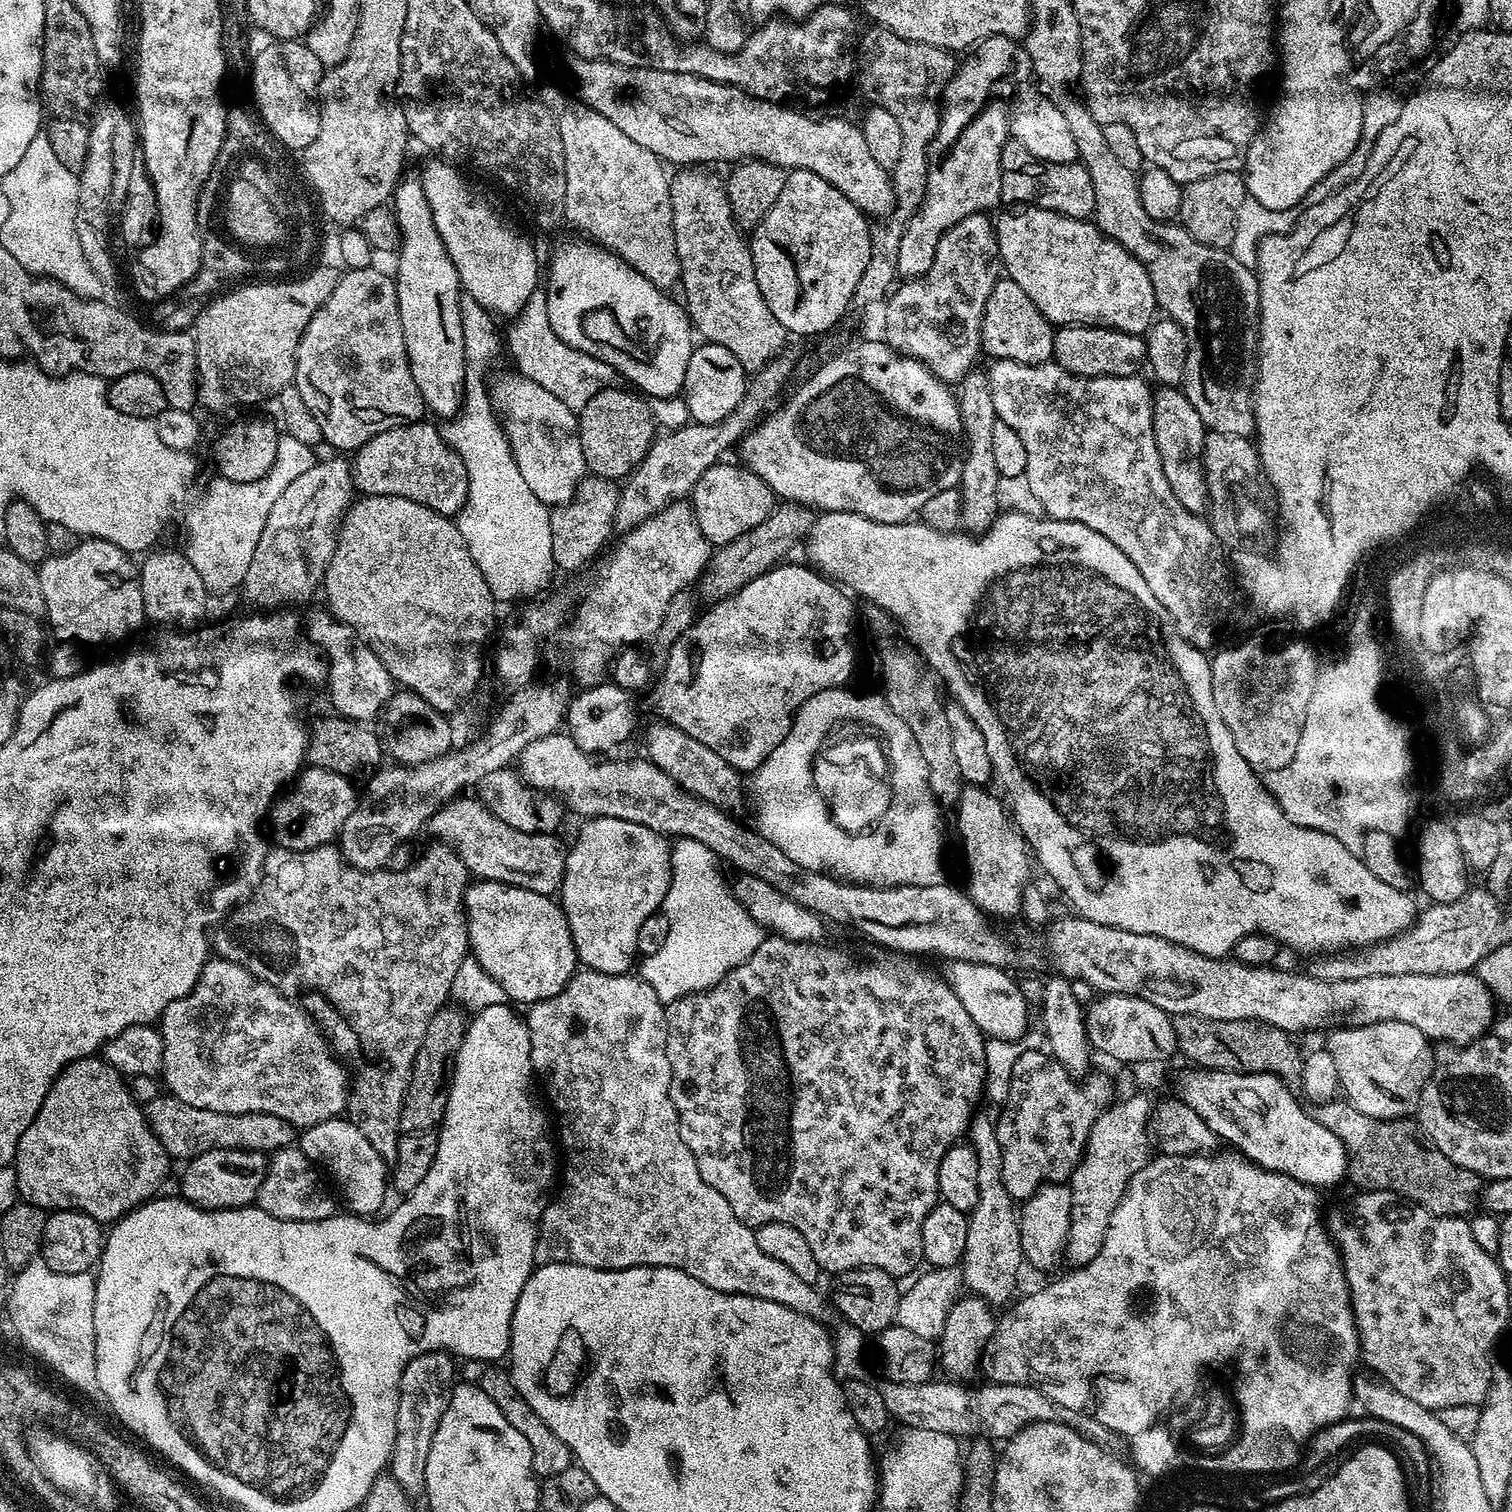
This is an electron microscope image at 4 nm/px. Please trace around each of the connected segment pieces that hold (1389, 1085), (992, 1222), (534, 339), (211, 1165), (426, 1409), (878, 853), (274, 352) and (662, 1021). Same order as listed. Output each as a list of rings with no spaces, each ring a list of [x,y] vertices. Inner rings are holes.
[[[1379,1020],[1377,1024],[1343,1027],[1331,1029],[1333,1032],[1328,1036],[1326,1049],[1334,1058],[1335,1069],[1338,1070],[1338,1088],[1348,1103],[1362,1110],[1362,1114],[1370,1114],[1379,1120],[1411,1117],[1419,1109],[1420,1095],[1428,1085],[1428,1080],[1432,1077],[1432,1068],[1436,1065],[1433,1041],[1429,1040],[1426,1034],[1422,1034],[1422,1030],[1410,1026],[1410,1022]]]
[[[973,1115],[966,1136],[978,1158],[978,1202],[969,1215],[966,1250],[960,1263],[963,1270],[963,1285],[991,1307],[998,1308],[1004,1303],[1004,1305],[1009,1303],[1007,1300],[1014,1292],[1020,1266],[1023,1267],[1024,1264],[1019,1215],[1016,1202],[1008,1194],[1004,1184],[1003,1164],[1006,1153],[996,1137],[993,1117]]]
[[[538,288],[530,296],[526,306],[513,319],[513,326],[506,336],[506,344],[516,364],[515,369],[530,380],[546,388],[568,408],[579,412],[598,392],[617,385],[620,375],[608,363],[562,342],[550,324],[547,293]]]
[[[245,1148],[210,1150],[206,1154],[198,1154],[183,1165],[184,1173],[180,1176],[183,1199],[205,1210],[248,1208],[257,1199],[264,1176],[268,1173],[268,1161],[265,1153]]]
[[[427,1352],[416,1356],[404,1367],[400,1379],[400,1397],[396,1415],[396,1437],[392,1447],[390,1474],[409,1494],[423,1493],[426,1458],[430,1458],[430,1442],[434,1442],[434,1430],[446,1414],[446,1406],[457,1383],[453,1357],[446,1352]]]
[[[812,696],[806,698],[806,702],[792,717],[792,725],[786,738],[782,738],[780,747],[775,748],[751,775],[748,796],[750,800],[752,798],[754,806],[755,829],[764,840],[777,846],[804,871],[831,874],[836,878],[847,878],[853,884],[870,884],[882,888],[897,888],[903,884],[934,886],[945,883],[944,868],[940,865],[940,832],[924,801],[930,793],[930,777],[924,757],[918,752],[918,742],[914,742],[913,737],[908,739],[908,748],[904,748],[904,756],[908,756],[908,760],[904,760],[904,756],[900,756],[900,748],[892,752],[892,744],[900,744],[907,732],[892,732],[892,740],[882,740],[889,764],[886,782],[891,793],[890,802],[885,814],[874,827],[853,834],[840,828],[834,821],[826,802],[821,795],[814,793],[814,779],[808,774],[809,757],[812,756],[817,741],[822,735],[831,737],[837,727],[834,721],[828,720],[828,712],[832,712],[832,704],[828,704],[828,700],[816,700]]]
[[[316,268],[301,280],[288,279],[277,279],[277,284],[241,283],[199,309],[194,335],[196,390],[201,405],[218,412],[235,404],[256,404],[295,381],[298,342],[310,318],[330,298],[338,272]]]
[[[591,970],[577,971],[576,975],[569,980],[566,987],[554,998],[539,1000],[527,1009],[528,1033],[530,1034],[530,1046],[532,1047],[532,1070],[537,1077],[544,1076],[544,1088],[552,1099],[552,1108],[560,1119],[558,1124],[558,1140],[562,1145],[562,1172],[564,1185],[560,1188],[561,1200],[553,1199],[545,1207],[540,1216],[538,1225],[538,1248],[545,1261],[553,1264],[577,1264],[578,1266],[590,1266],[591,1268],[609,1268],[617,1272],[623,1268],[676,1268],[685,1276],[698,1278],[698,1282],[706,1282],[719,1292],[734,1294],[735,1296],[753,1296],[754,1298],[766,1298],[770,1302],[778,1302],[798,1314],[806,1314],[813,1318],[823,1317],[824,1300],[815,1291],[813,1285],[802,1282],[798,1274],[793,1274],[782,1262],[774,1262],[766,1254],[756,1241],[756,1233],[749,1225],[744,1224],[730,1210],[730,1202],[714,1190],[698,1174],[698,1162],[694,1162],[694,1154],[682,1142],[678,1114],[674,1110],[674,1102],[670,1098],[670,1058],[666,1054],[666,1038],[668,1037],[668,1023],[664,1009],[665,1001],[654,994],[652,987],[641,980],[639,975],[625,974],[615,976],[605,972]]]

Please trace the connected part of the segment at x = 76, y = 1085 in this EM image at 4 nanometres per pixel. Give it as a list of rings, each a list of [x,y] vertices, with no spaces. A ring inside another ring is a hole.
[[[87,1056],[64,1069],[34,1122],[18,1142],[15,1191],[20,1191],[27,1203],[45,1210],[75,1208],[95,1220],[115,1222],[157,1195],[156,1191],[168,1176],[168,1163],[168,1152],[152,1133],[145,1109],[133,1096],[129,1081],[103,1058]]]

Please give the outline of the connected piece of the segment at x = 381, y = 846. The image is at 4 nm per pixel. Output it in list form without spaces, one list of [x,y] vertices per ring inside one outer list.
[[[389,763],[367,777],[368,785],[346,818],[338,837],[340,853],[350,866],[363,872],[379,872],[384,864],[411,836],[420,832],[436,803],[447,801],[448,772],[444,768],[410,768],[407,764]]]

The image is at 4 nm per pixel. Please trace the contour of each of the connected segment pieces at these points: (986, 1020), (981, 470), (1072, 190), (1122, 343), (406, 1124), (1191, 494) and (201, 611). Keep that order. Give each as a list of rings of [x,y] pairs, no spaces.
[[[968,960],[949,961],[947,966],[947,970],[944,970],[945,979],[985,1037],[1019,1041],[1027,1033],[1029,999],[1009,971],[989,964],[970,963]]]
[[[979,368],[968,372],[961,381],[958,392],[960,417],[962,418],[965,433],[965,455],[960,475],[959,490],[962,498],[961,527],[970,534],[982,534],[991,527],[996,519],[1000,505],[997,500],[998,480],[1000,472],[994,461],[994,450],[991,449],[991,431],[996,425],[996,411],[990,395],[990,386],[987,373]]]
[[[1009,139],[1002,150],[1002,194],[1000,198],[1008,206],[1025,204],[1045,208],[1075,220],[1088,220],[1096,211],[1094,182],[1090,182],[1090,174],[1083,164],[1079,162],[1063,164],[1034,158],[1034,154],[1030,154],[1030,150],[1022,146],[1022,142],[1013,139]]]
[[[1073,324],[1055,329],[1052,360],[1075,376],[1134,376],[1145,367],[1148,355],[1144,345],[1144,336],[1123,332],[1117,328],[1097,328],[1095,324]]]
[[[445,1006],[434,1014],[434,1018],[430,1018],[430,1026],[426,1026],[422,1046],[418,1046],[418,1054],[412,1067],[412,1080],[405,1094],[400,1118],[401,1133],[430,1132],[443,1124],[448,1109],[450,1065],[455,1061],[456,1052],[462,1046],[468,1029],[469,1017],[463,1014],[465,1015],[459,1007]]]
[[[1160,386],[1155,389],[1154,406],[1154,442],[1158,442],[1158,454],[1162,458],[1162,474],[1174,490],[1174,498],[1186,506],[1198,517],[1209,511],[1208,487],[1204,477],[1204,438],[1206,429],[1198,410],[1190,406],[1183,391],[1176,386]]]
[[[157,550],[151,551],[144,559],[146,559],[143,564],[141,562],[138,575],[140,577],[140,589],[142,590],[142,604],[143,604],[143,612],[145,617],[152,623],[158,622],[160,626],[173,626],[182,630],[190,630],[194,627],[197,627],[203,620],[201,620],[206,612],[206,608],[208,606],[208,600],[210,601],[210,594],[208,591],[205,590],[205,583],[202,582],[202,576],[198,574],[198,570],[194,569],[194,566],[187,558],[187,555],[185,553],[174,552],[172,550],[160,550],[156,552]]]

